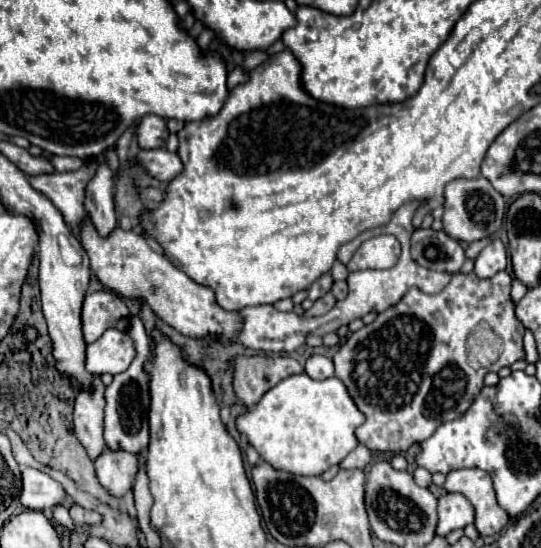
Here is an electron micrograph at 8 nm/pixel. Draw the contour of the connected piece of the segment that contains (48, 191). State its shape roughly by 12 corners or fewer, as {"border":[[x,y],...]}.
{"border":[[98,161],[74,173],[28,175],[78,233],[84,211],[84,187]]}

